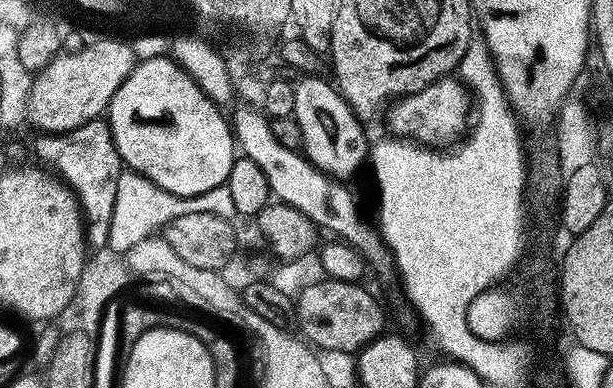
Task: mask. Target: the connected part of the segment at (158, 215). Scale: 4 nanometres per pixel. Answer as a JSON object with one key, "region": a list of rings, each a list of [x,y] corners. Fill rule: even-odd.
{"region":[[[132,169],[122,170],[119,189],[115,193],[115,213],[111,213],[108,250],[114,253],[125,253],[139,241],[160,232],[173,219],[197,212],[215,214],[228,220],[234,218],[237,210],[235,204],[231,202],[228,186],[216,187],[205,194],[180,196],[163,190]]]}

